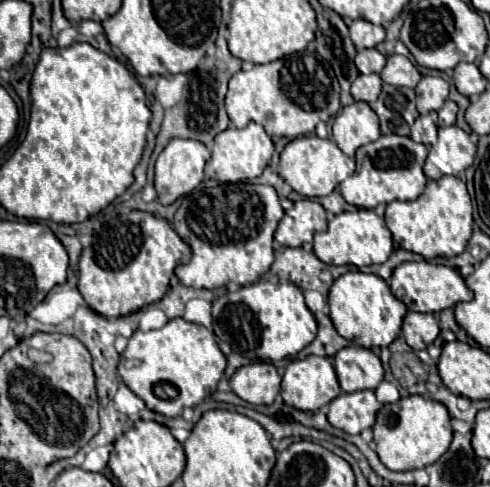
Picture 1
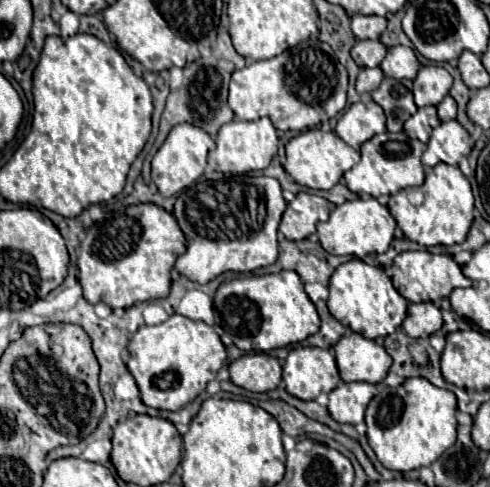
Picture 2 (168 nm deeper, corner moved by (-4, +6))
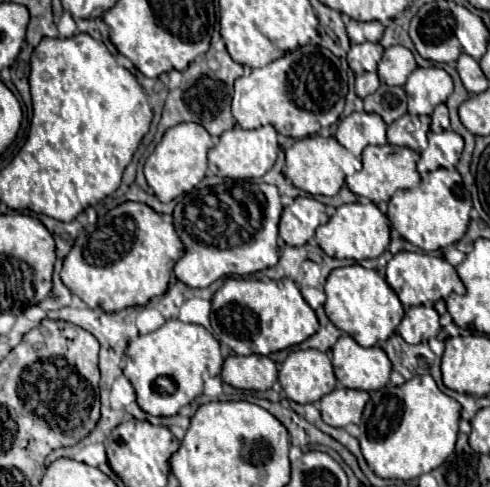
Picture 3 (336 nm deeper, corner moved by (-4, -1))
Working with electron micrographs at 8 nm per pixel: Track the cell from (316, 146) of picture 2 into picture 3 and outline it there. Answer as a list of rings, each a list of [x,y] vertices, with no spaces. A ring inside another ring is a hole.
[[[308,136],[302,140],[296,140],[288,150],[285,150],[286,178],[292,180],[292,184],[312,196],[334,196],[338,194],[340,186],[344,184],[344,178],[352,172],[362,169],[360,158],[352,156],[342,144],[338,144],[336,138],[322,138],[322,136]]]

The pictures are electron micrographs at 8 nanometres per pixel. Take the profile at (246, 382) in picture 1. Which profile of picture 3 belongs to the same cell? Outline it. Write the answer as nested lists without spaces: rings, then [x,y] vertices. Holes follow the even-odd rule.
[[[230,356],[222,368],[222,380],[240,390],[268,390],[278,380],[276,364],[268,356]]]

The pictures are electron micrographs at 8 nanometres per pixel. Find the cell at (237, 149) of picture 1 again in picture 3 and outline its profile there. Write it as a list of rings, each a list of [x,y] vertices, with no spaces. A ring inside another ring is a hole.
[[[234,126],[232,130],[224,132],[218,144],[208,152],[208,170],[222,178],[260,178],[264,176],[276,162],[278,154],[278,132],[272,126],[260,126],[256,130],[244,130]]]

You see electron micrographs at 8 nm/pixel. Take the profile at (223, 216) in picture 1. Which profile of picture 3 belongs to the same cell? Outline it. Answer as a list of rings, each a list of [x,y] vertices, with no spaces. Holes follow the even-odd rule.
[[[226,180],[218,186],[202,186],[182,196],[174,208],[174,228],[184,242],[186,254],[176,262],[174,274],[190,288],[206,288],[222,276],[246,276],[278,262],[278,226],[282,216],[282,202],[276,186],[254,184],[248,180]]]

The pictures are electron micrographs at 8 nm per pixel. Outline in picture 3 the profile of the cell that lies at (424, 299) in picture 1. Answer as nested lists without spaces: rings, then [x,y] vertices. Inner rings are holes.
[[[398,252],[388,264],[386,264],[386,282],[390,288],[398,294],[400,302],[404,306],[420,306],[428,302],[444,300],[448,294],[456,292],[460,296],[466,294],[466,288],[462,280],[458,278],[452,264],[448,264],[444,258],[428,256],[424,252]]]

